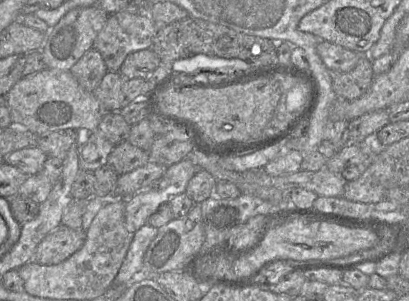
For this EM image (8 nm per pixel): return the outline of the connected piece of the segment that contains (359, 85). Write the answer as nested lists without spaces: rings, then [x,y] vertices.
[[[362,57],[358,64],[348,72],[330,71],[332,78],[332,88],[337,98],[343,98],[345,100],[355,100],[365,94],[370,88],[373,79],[373,66],[372,61],[367,57]]]

